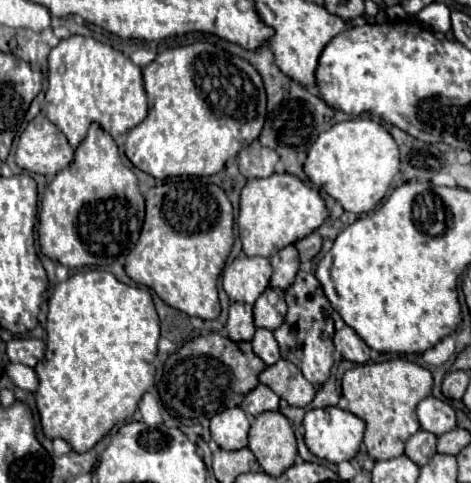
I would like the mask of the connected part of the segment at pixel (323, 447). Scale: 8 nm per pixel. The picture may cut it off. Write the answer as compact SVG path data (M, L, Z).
M328 406L328 408L318 408L318 410L310 410L304 416L304 442L308 446L308 450L332 464L340 464L342 460L352 460L352 456L356 456L360 444L362 444L362 436L364 436L364 422L360 418L356 418L352 412L340 410L336 406Z

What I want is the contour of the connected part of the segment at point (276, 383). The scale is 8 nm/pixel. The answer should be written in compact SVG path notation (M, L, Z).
M278 360L260 372L260 382L276 392L294 408L304 408L312 402L316 388L302 376L302 372L286 360Z

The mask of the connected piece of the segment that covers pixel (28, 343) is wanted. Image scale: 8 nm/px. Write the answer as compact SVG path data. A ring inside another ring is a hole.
M14 338L8 342L6 354L12 362L20 362L24 366L34 368L42 358L44 358L44 350L46 344L44 340L36 340L36 338Z

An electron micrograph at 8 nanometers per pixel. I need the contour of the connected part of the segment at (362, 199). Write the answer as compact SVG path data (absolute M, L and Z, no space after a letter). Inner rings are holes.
M354 118L338 122L318 136L308 150L304 174L318 188L332 196L346 212L372 212L388 192L394 174L400 168L400 152L394 138L372 118Z

